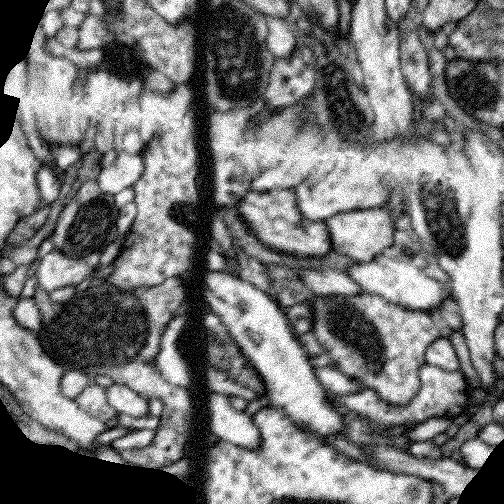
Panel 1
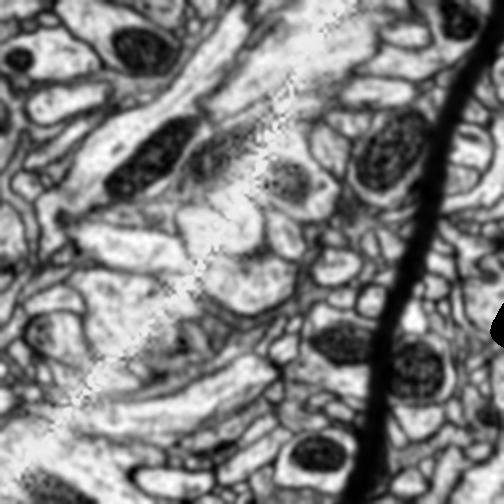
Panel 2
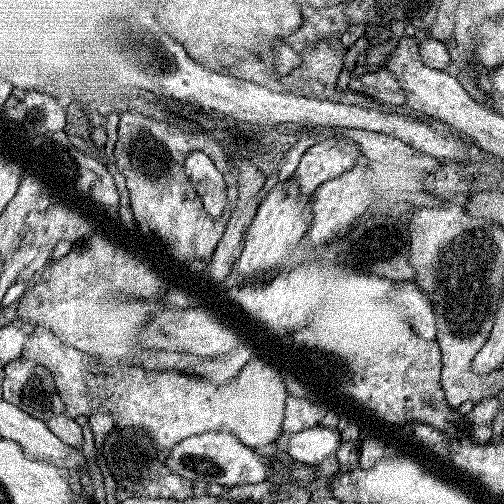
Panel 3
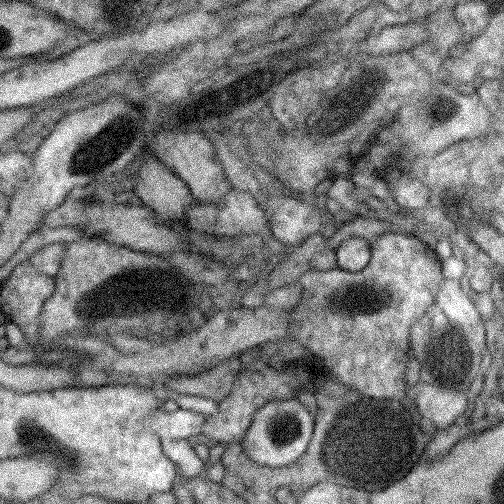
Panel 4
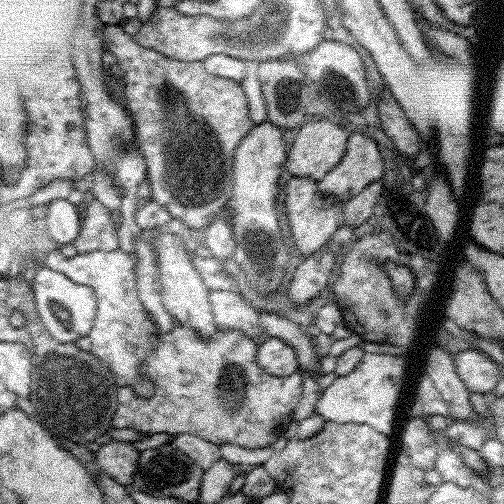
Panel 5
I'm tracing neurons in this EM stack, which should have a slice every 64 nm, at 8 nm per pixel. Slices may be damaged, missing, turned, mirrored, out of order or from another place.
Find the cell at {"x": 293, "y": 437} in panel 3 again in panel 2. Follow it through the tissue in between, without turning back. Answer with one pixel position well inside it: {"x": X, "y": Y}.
{"x": 177, "y": 484}

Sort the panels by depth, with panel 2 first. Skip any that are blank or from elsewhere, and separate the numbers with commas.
2, 1, 4, 5, 3

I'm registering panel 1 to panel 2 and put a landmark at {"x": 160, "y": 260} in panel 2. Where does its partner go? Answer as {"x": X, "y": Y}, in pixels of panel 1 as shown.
{"x": 385, "y": 284}

